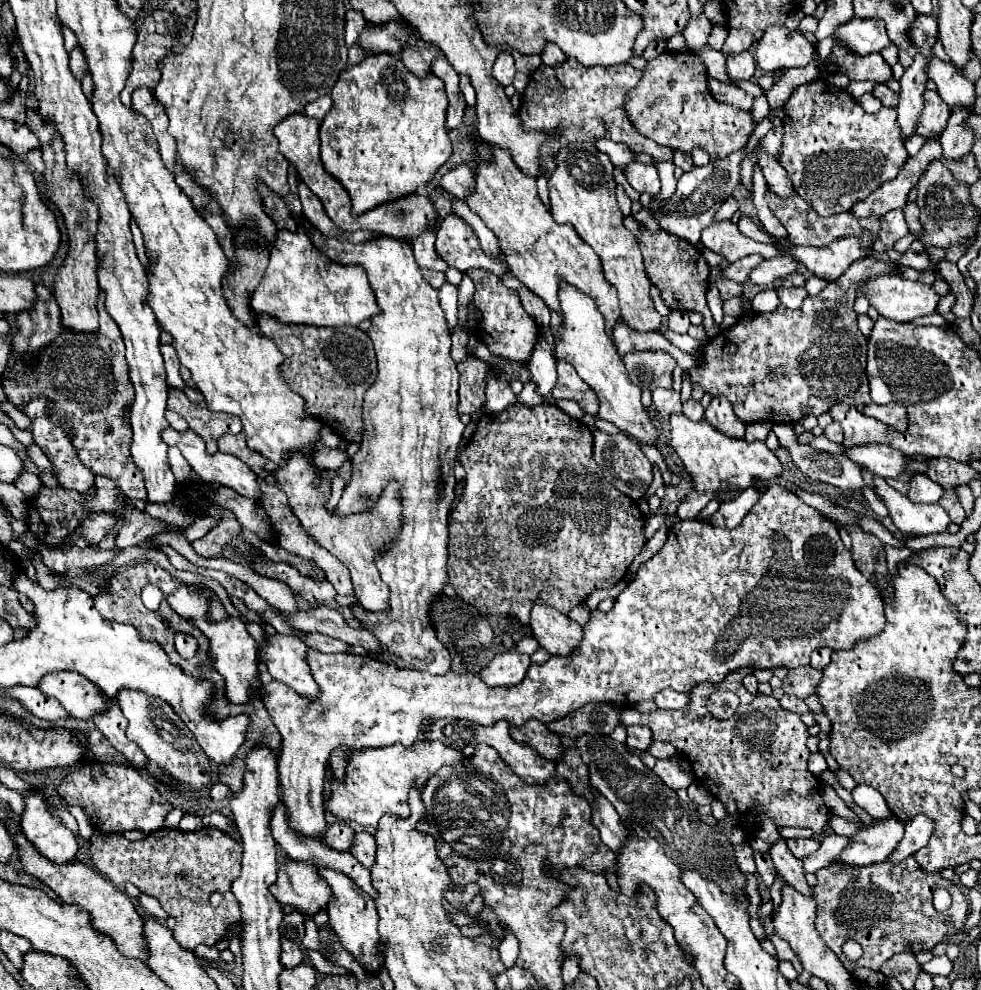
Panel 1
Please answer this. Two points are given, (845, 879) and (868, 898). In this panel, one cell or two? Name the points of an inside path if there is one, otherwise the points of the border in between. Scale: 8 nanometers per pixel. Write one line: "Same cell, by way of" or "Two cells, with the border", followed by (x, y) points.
Same cell, by way of (855, 891)

